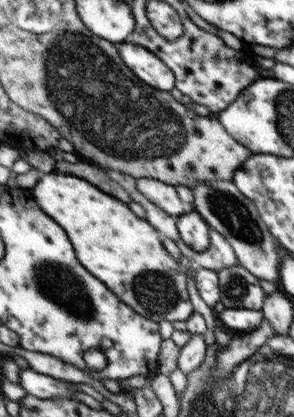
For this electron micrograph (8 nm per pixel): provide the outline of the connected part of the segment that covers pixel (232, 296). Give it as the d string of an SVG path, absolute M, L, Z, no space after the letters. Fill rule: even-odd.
M239 266L225 267L217 271L220 301L226 308L261 310L265 293L259 285L259 278Z

